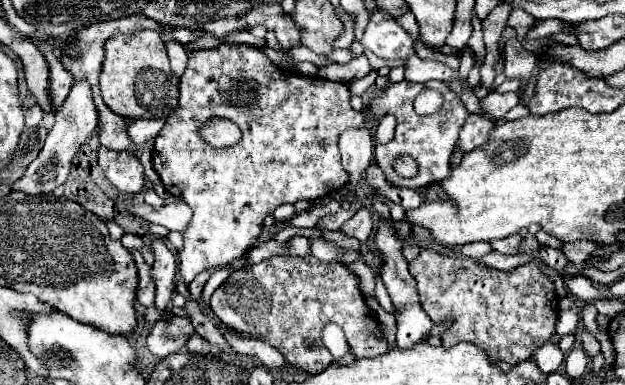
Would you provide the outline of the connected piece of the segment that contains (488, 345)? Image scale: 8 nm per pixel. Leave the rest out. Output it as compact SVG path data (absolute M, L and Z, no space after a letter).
M421 249L419 257L411 261L411 275L417 281L419 303L431 321L435 325L449 323L441 333L445 347L473 343L481 347L489 359L519 363L555 333L559 299L555 283L541 271L541 265L545 265L543 259L533 257L517 269L499 271L471 259L455 265L453 255Z

